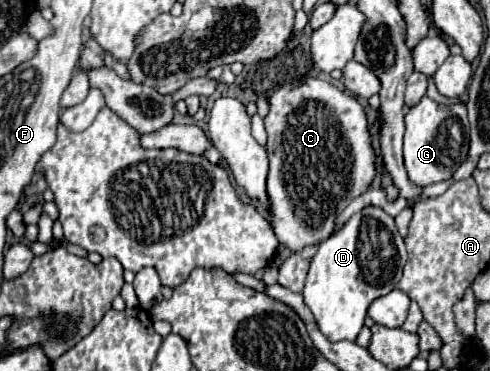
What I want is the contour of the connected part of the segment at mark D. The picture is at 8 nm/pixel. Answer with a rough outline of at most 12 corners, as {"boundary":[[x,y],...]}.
{"boundary":[[383,209],[319,245],[303,299],[329,341],[355,341],[407,249]]}

